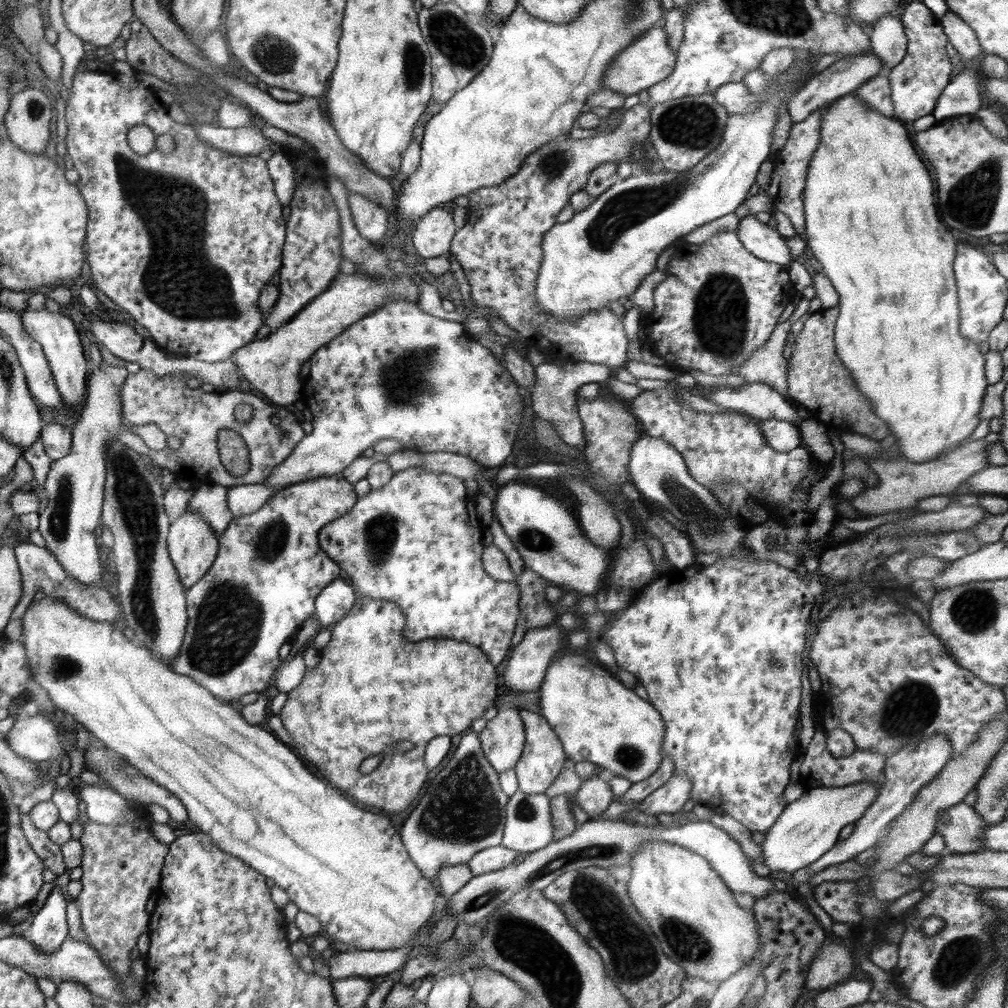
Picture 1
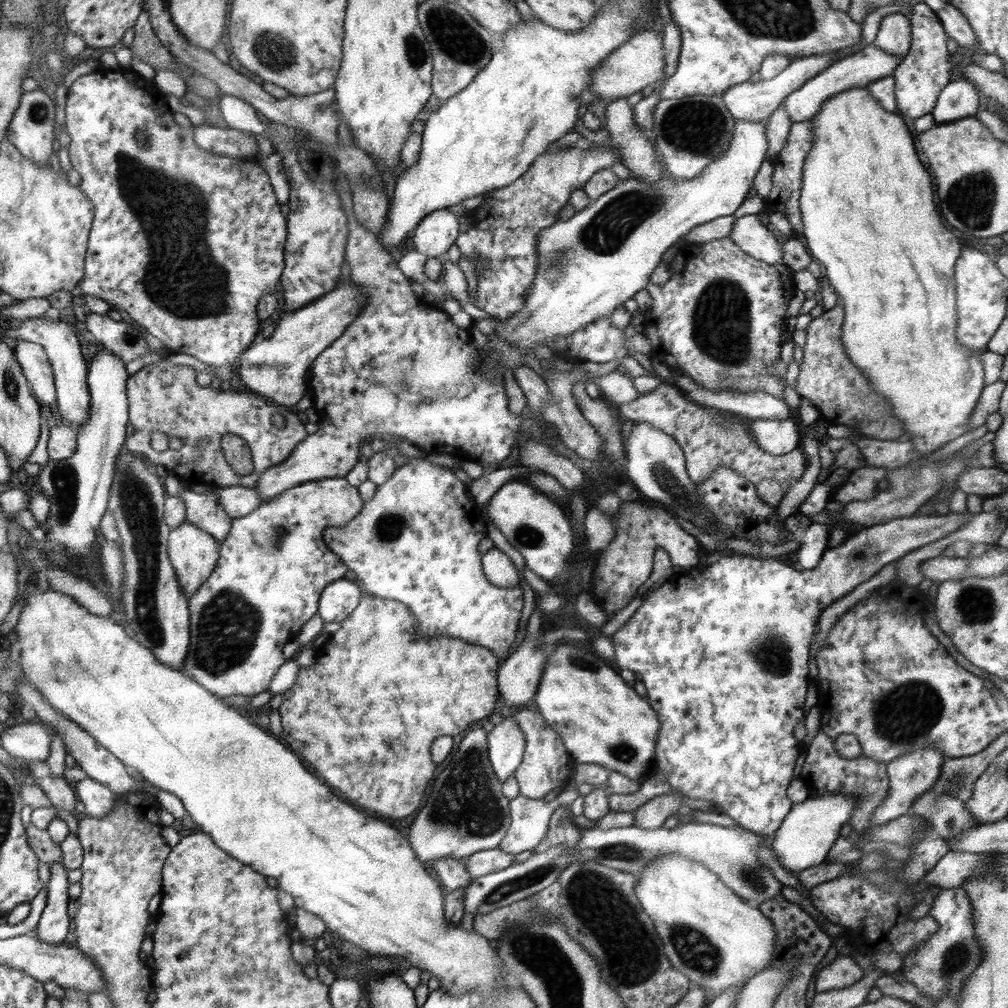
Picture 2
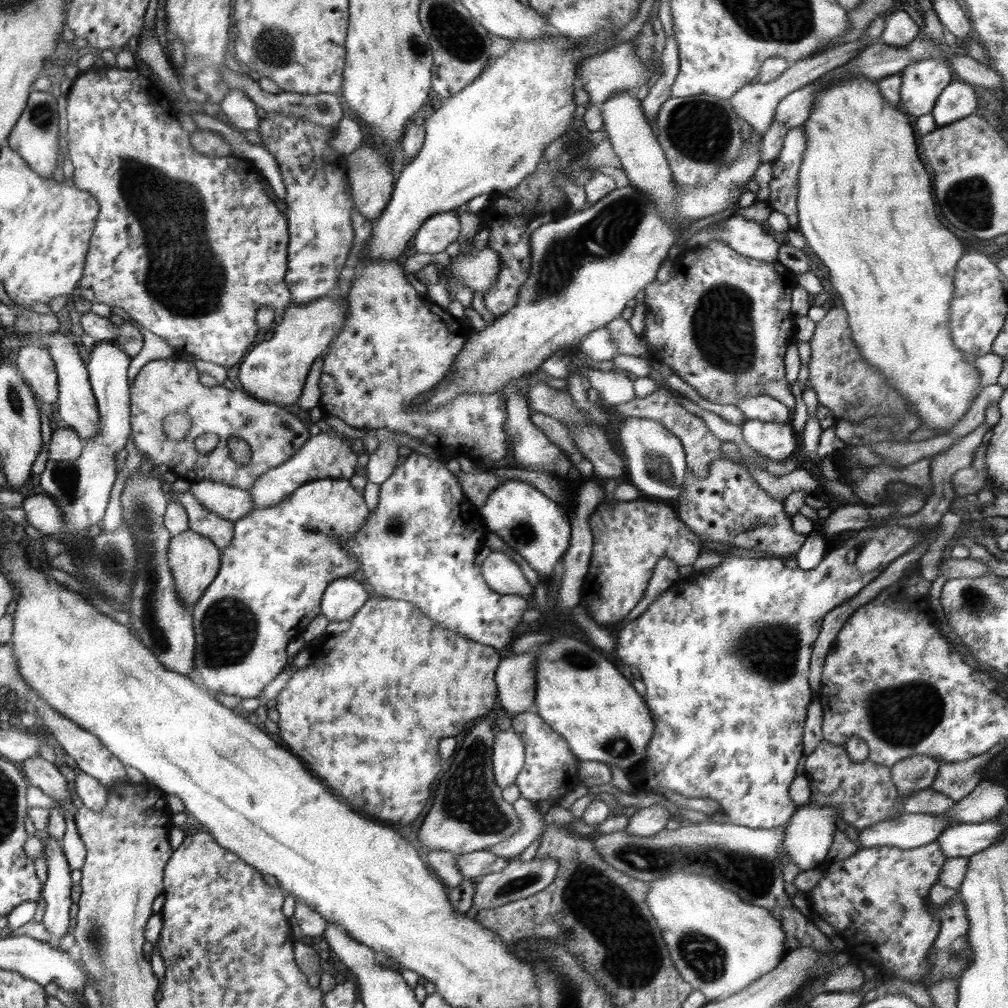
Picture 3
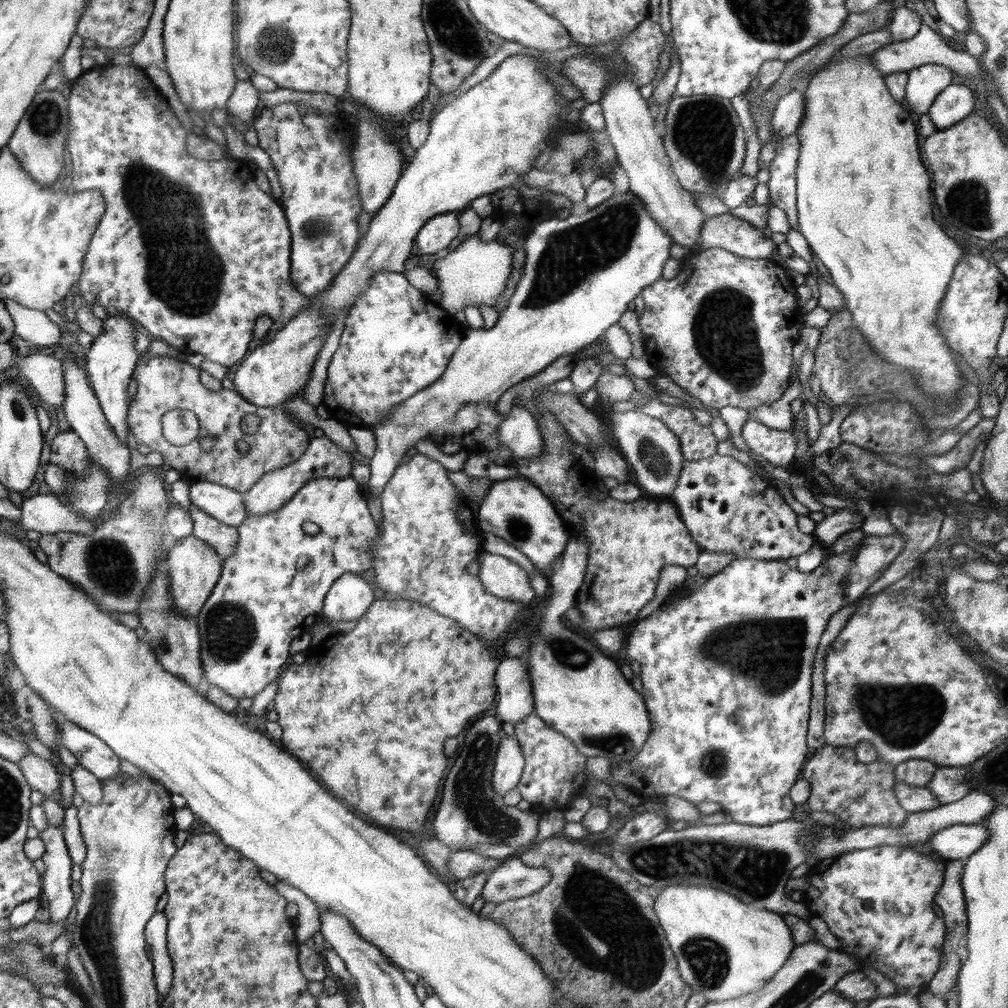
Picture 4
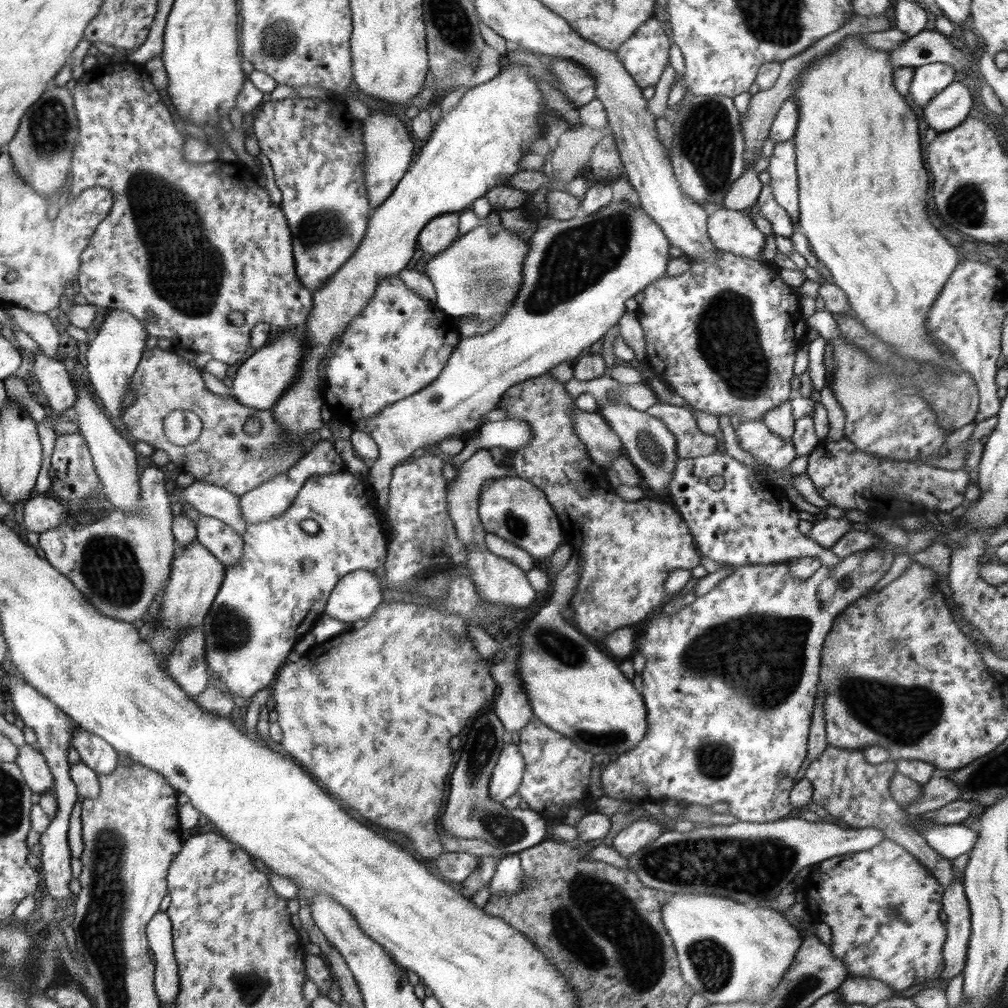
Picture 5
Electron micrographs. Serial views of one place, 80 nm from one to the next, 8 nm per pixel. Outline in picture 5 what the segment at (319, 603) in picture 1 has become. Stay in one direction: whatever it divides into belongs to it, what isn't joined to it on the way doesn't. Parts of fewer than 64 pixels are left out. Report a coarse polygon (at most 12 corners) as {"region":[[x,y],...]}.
{"region":[[373,571],[345,574],[325,613],[354,623],[369,618],[384,592]]}

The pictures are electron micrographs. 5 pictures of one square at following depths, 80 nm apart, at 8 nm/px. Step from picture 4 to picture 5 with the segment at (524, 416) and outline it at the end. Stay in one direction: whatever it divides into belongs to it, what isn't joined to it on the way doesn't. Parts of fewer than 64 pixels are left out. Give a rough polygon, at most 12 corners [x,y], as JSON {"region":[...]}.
{"region":[[525,420],[483,424],[461,453],[444,462],[458,468],[476,450],[518,452],[532,440]]}

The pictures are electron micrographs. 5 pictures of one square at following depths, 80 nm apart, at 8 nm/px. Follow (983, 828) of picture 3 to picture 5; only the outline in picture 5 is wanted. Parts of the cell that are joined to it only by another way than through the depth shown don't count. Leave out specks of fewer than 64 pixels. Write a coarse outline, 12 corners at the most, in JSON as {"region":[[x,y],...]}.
{"region":[[922,823],[919,833],[948,860],[969,853],[976,827]]}

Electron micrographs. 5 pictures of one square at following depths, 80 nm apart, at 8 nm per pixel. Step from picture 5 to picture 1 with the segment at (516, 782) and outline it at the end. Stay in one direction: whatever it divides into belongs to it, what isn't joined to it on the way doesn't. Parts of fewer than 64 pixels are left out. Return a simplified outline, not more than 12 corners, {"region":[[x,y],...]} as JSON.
{"region":[[503,705],[478,734],[498,774],[514,769],[525,744],[516,707]]}

